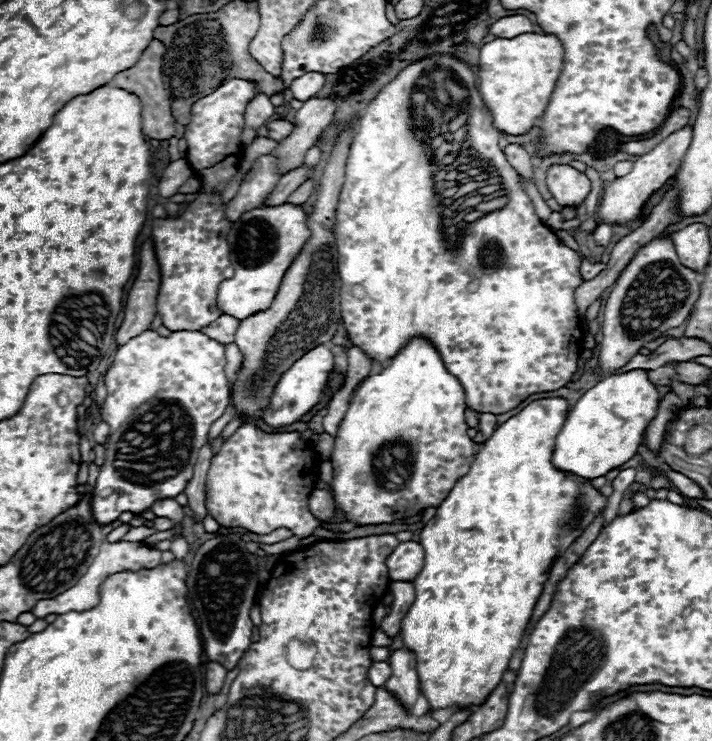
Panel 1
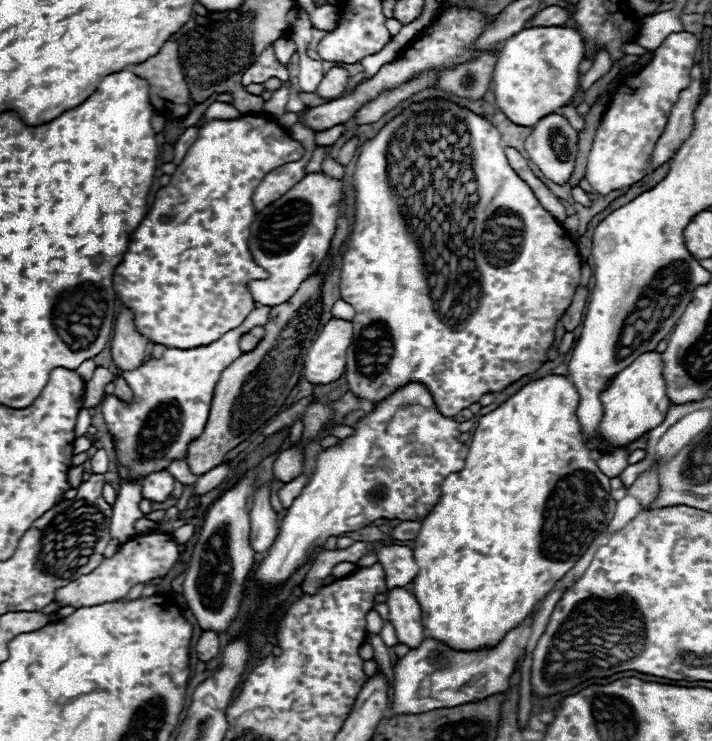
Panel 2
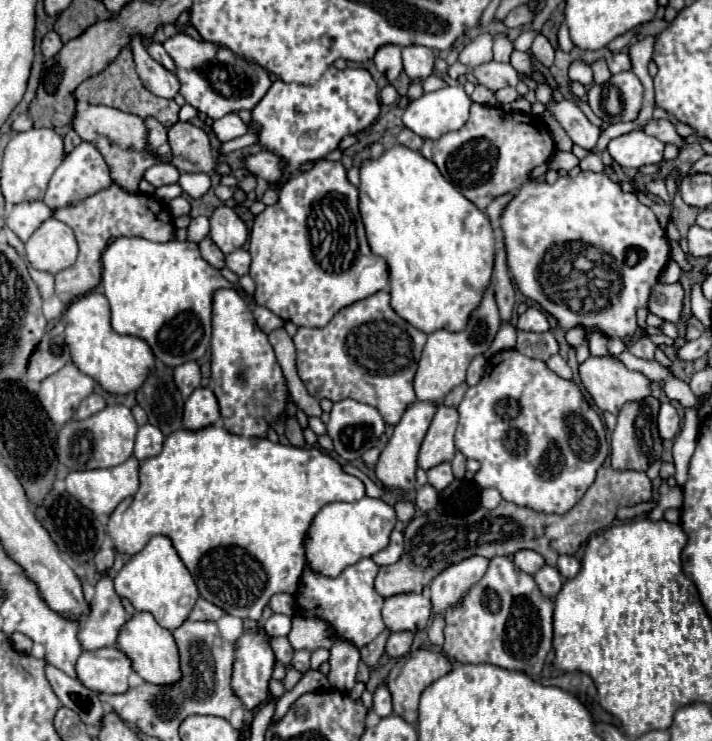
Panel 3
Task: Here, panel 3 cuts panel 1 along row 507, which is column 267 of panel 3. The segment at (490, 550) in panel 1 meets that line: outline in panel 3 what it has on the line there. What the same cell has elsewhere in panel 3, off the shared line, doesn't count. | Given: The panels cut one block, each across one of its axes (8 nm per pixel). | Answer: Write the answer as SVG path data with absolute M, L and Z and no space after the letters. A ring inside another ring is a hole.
M208 426L208 428L202 428L198 432L190 432L190 430L180 430L180 432L172 432L172 436L168 436L164 440L164 448L158 456L154 458L148 458L140 464L140 488L134 496L122 500L116 510L110 514L108 518L108 538L112 540L114 544L114 550L122 556L134 556L138 554L152 536L156 534L162 534L162 536L168 536L180 556L180 560L184 562L184 566L190 570L190 574L194 576L196 580L196 586L198 586L198 592L202 598L206 598L208 602L220 606L222 610L226 610L228 614L236 616L236 618L242 618L242 620L254 620L254 622L260 622L262 618L262 610L264 606L268 606L270 598L274 594L280 594L280 592L288 592L288 594L296 594L296 590L300 588L300 578L302 578L302 570L304 570L304 548L302 548L302 542L304 542L304 534L312 522L312 518L316 516L316 512L330 504L330 502L356 502L364 498L364 484L350 476L350 474L344 474L342 472L342 466L330 458L328 454L312 448L296 448L296 446L284 446L284 444L274 444L270 442L268 438L244 438L244 436L236 436L236 434L230 434L226 432L224 428L216 428L216 426Z

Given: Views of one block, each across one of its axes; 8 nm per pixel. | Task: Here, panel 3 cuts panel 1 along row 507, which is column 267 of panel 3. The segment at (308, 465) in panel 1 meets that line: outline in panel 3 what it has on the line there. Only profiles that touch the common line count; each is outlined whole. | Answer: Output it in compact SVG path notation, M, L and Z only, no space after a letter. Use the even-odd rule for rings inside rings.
M320 160L310 170L292 174L280 188L278 202L266 206L266 210L256 216L250 230L248 252L252 256L250 276L256 282L256 304L266 306L296 326L324 328L342 308L388 288L388 266L380 256L372 254L366 242L358 208L358 188L350 184L340 160Z

